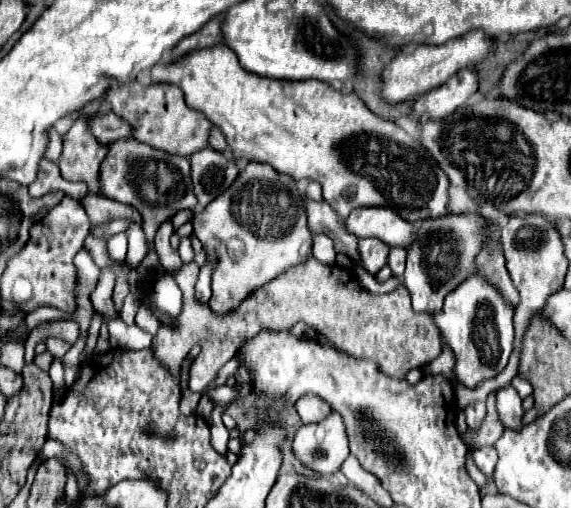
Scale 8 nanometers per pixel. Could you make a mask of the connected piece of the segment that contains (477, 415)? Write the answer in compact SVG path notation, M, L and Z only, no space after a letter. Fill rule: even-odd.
M473 402L473 404L469 404L465 408L465 414L467 414L467 426L469 426L469 430L473 430L473 432L479 430L481 424L483 424L483 420L485 420L485 414L487 414L485 402Z

